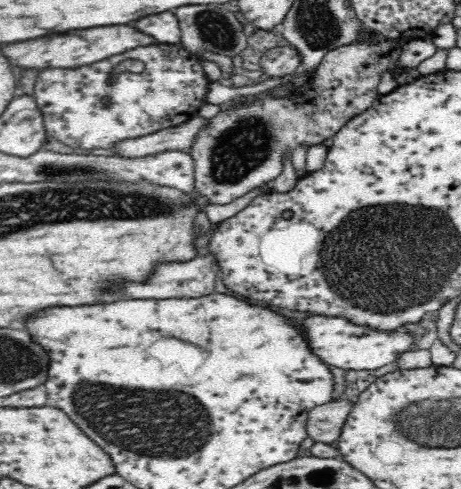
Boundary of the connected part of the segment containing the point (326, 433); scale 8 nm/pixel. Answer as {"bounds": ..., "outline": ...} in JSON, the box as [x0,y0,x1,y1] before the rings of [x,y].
{"bounds":[308,400,356,444],"outline":[[[332,400],[330,404],[312,408],[308,414],[308,432],[314,442],[336,444],[344,424],[356,404],[350,400]]]}

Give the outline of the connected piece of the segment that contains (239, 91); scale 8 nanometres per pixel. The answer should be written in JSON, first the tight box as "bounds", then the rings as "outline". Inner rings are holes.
{"bounds":[206,78,288,106],"outline":[[[270,78],[266,82],[258,82],[258,84],[252,84],[252,86],[240,86],[240,88],[228,88],[228,86],[222,86],[218,80],[216,82],[210,82],[208,84],[208,94],[206,94],[206,100],[214,106],[222,106],[222,104],[232,104],[234,100],[242,98],[242,96],[258,96],[278,84],[282,84],[284,80],[288,78]]]}

